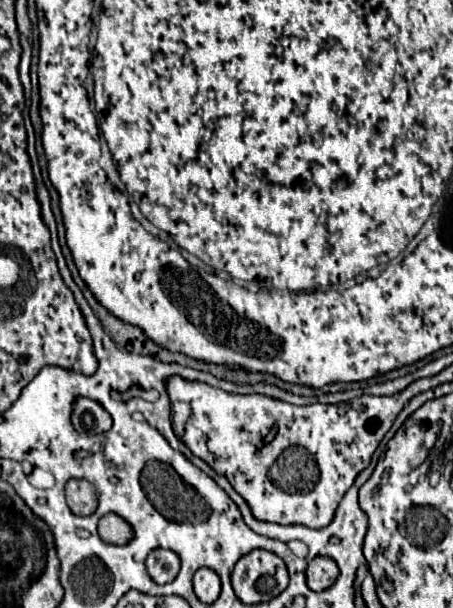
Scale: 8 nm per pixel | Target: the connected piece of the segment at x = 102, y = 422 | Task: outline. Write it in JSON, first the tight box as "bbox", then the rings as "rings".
{"bbox":[71,398,111,436],"rings":[[[89,398],[75,400],[71,422],[73,422],[75,430],[83,436],[97,436],[111,428],[111,416],[105,412],[105,408],[101,404],[97,404]]]}

